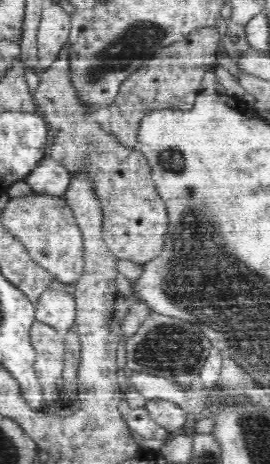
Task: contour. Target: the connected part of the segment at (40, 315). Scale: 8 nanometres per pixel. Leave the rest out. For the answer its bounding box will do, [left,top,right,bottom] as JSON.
[35,289,76,336]

